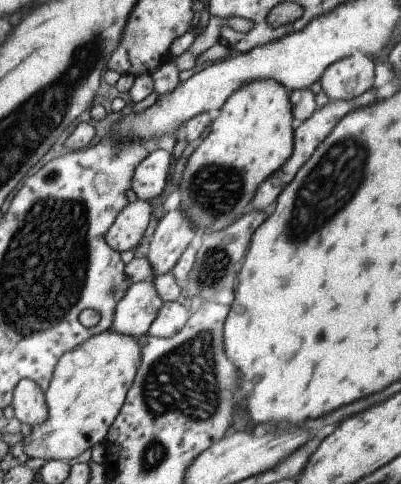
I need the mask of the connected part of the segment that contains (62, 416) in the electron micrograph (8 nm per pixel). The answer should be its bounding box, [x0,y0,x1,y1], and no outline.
[22,329,140,461]

